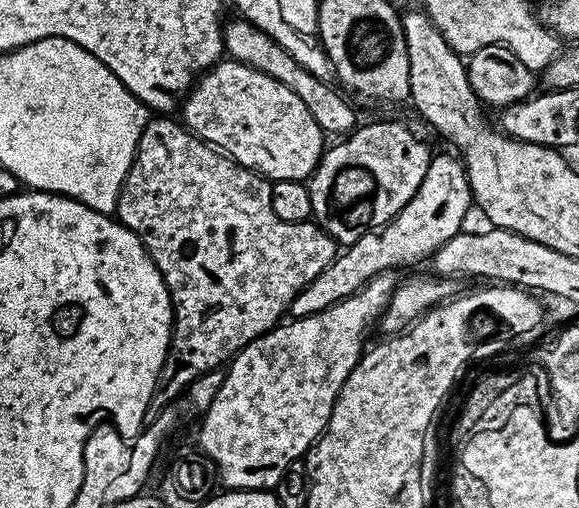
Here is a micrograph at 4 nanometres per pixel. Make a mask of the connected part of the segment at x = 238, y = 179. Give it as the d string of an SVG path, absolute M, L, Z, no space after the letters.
M150 118L147 119L146 129L140 134L138 152L134 155L132 166L126 175L126 181L122 183L122 192L118 195L117 219L128 229L135 232L140 242L146 248L146 253L152 258L152 262L160 270L164 278L166 288L170 292L170 309L174 311L174 322L170 329L170 350L166 353L166 361L162 367L162 373L158 375L157 391L174 392L182 394L186 386L191 384L198 376L203 376L208 370L223 367L234 359L245 344L251 344L258 336L263 336L270 331L289 313L290 304L328 266L338 255L340 248L333 237L328 235L321 226L310 220L304 222L284 222L272 214L272 194L270 193L271 181L258 173L240 166L235 160L230 159L225 152L219 152L214 145L195 136L189 128L183 126L177 119Z

